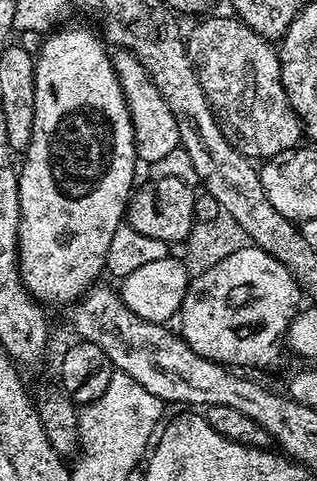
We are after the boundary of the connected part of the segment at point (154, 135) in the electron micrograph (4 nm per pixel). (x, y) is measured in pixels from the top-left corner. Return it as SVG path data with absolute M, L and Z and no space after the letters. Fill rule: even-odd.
M116 48L111 53L112 68L116 72L118 82L122 86L122 94L126 98L128 113L132 119L136 154L148 166L155 166L170 150L181 147L178 122L174 120L169 106L162 98L162 94L155 88L151 75L143 68L142 62L125 48Z

